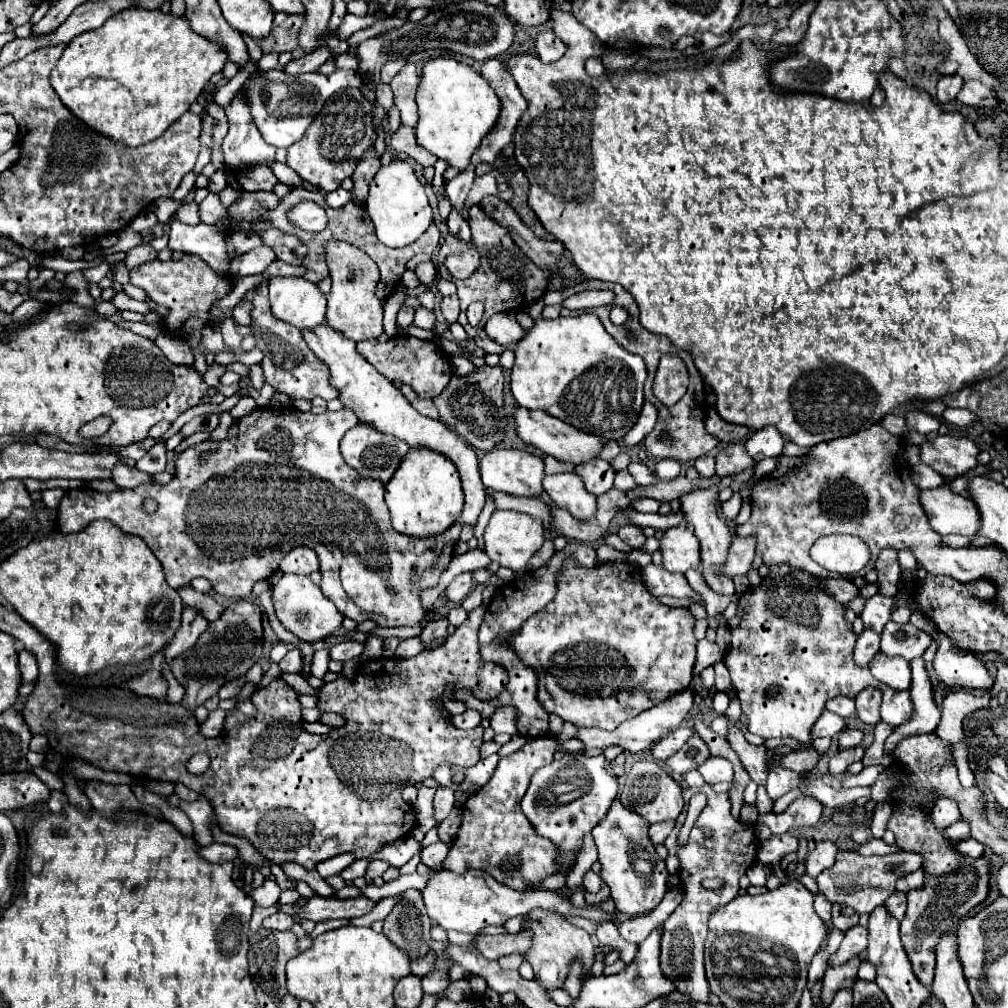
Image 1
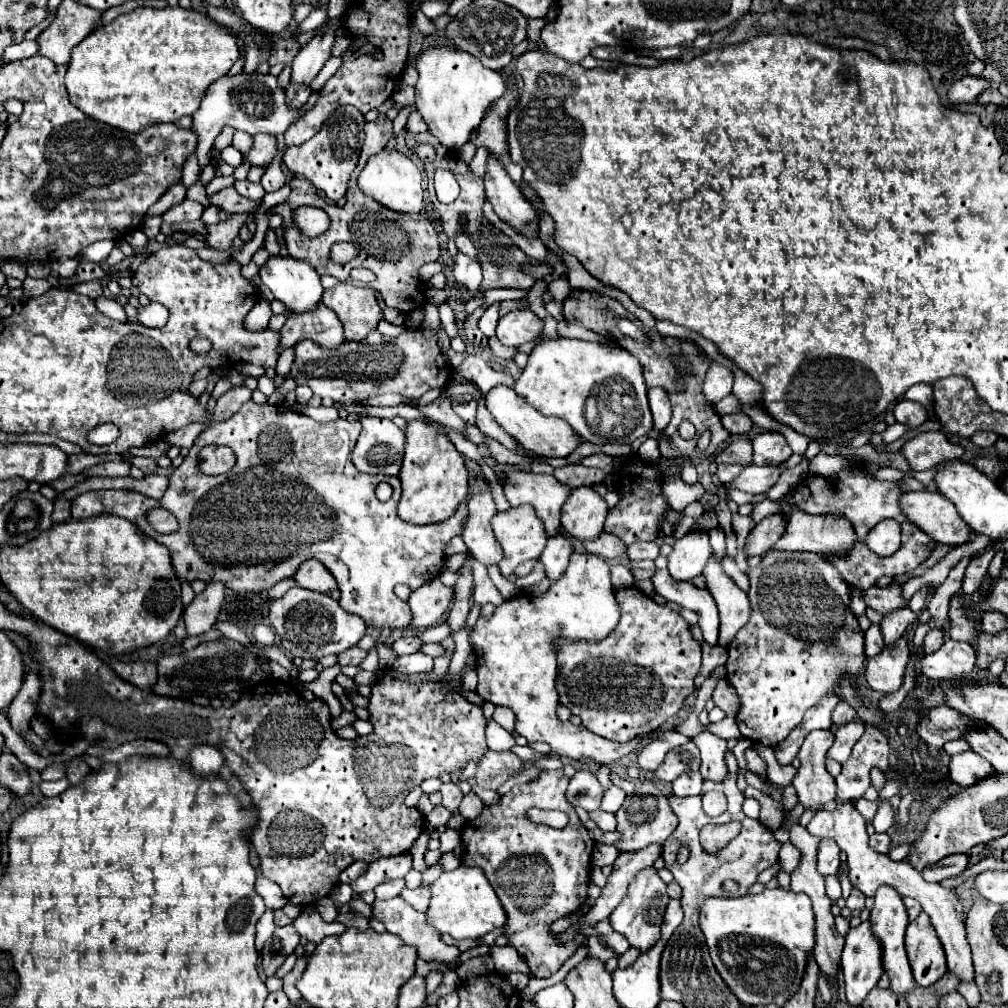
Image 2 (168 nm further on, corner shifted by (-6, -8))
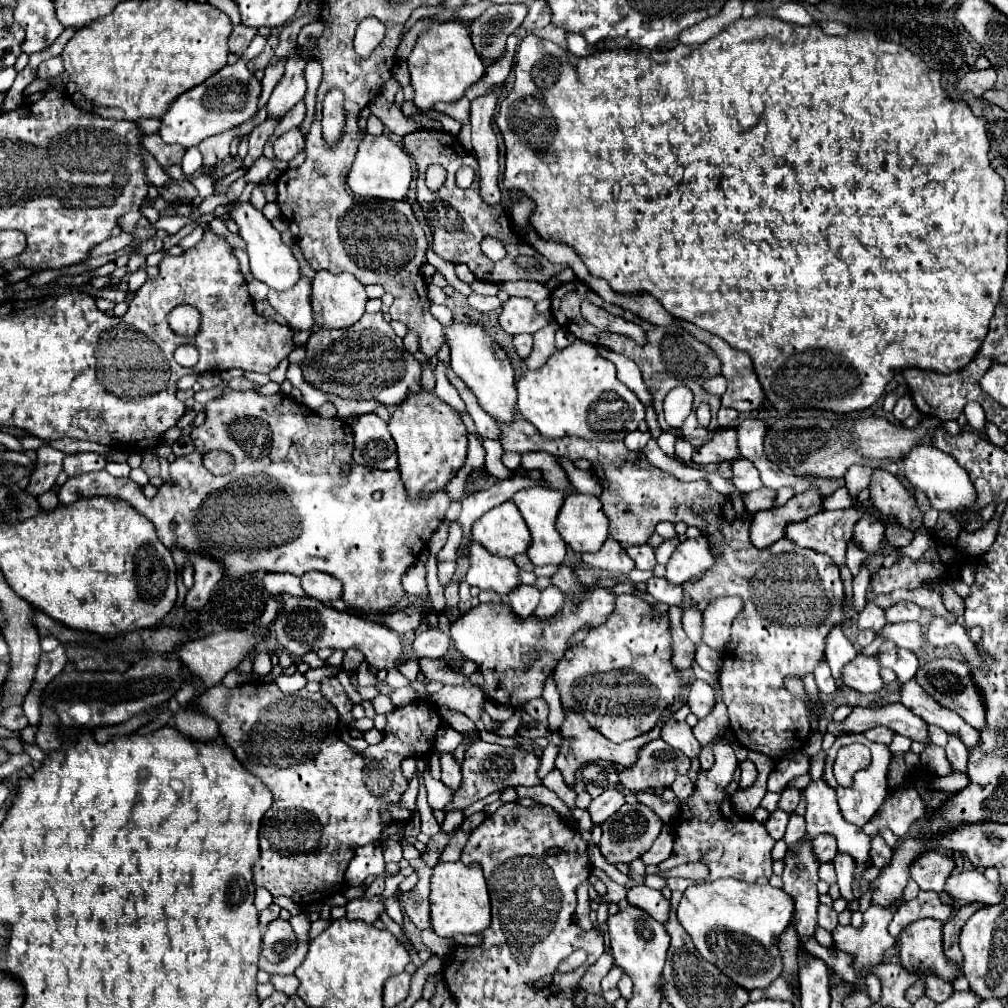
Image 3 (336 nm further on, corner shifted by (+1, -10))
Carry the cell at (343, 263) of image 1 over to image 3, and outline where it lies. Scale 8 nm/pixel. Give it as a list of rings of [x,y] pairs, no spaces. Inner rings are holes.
[[[317,272],[313,280],[313,290],[311,290],[311,304],[315,312],[315,324],[319,328],[327,328],[327,330],[349,328],[365,314],[365,304],[367,304],[365,286],[351,274]]]

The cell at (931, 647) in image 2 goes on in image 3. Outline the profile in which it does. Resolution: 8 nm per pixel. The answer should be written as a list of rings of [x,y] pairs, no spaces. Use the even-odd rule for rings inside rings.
[[[933,618],[927,632],[925,632],[925,640],[929,646],[949,646],[949,644],[955,644],[959,646],[961,654],[963,654],[966,662],[973,670],[983,670],[984,665],[979,660],[979,654],[977,654],[977,648],[973,644],[973,640],[967,636],[967,632],[961,628],[961,624],[951,624],[947,622],[945,618]]]

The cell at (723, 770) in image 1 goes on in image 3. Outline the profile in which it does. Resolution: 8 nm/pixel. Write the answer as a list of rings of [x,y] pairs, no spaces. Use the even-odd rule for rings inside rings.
[[[669,718],[661,728],[661,740],[665,740],[669,746],[681,750],[691,760],[697,758],[701,752],[701,744],[693,736],[687,722],[675,722]]]

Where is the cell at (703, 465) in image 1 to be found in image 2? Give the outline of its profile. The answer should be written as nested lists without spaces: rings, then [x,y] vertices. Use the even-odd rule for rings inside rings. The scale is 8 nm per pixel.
[[[720,464],[720,466],[718,466],[718,478],[720,478],[724,484],[728,484],[728,482],[736,480],[736,476],[738,476],[742,470],[744,470],[742,464]]]

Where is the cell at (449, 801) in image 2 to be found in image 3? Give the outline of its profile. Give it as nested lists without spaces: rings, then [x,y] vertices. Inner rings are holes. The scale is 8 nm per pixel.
[[[441,754],[441,770],[443,770],[441,782],[451,792],[457,792],[461,788],[461,768],[459,768],[459,764],[455,762],[455,758],[451,754]]]

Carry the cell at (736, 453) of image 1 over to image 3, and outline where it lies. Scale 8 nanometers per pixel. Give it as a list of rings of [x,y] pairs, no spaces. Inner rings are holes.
[[[727,428],[727,430],[719,430],[707,444],[697,448],[693,454],[693,462],[699,466],[707,466],[725,460],[735,460],[737,456],[739,456],[737,432]]]

